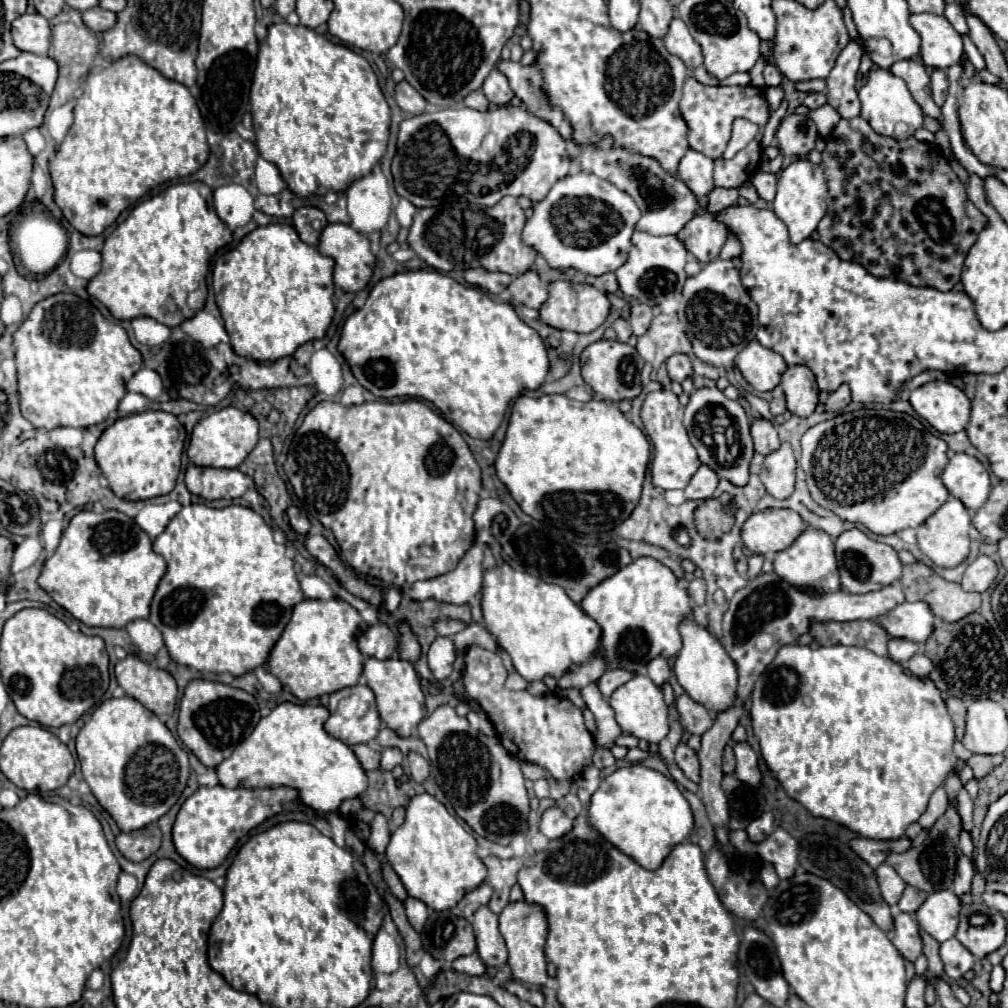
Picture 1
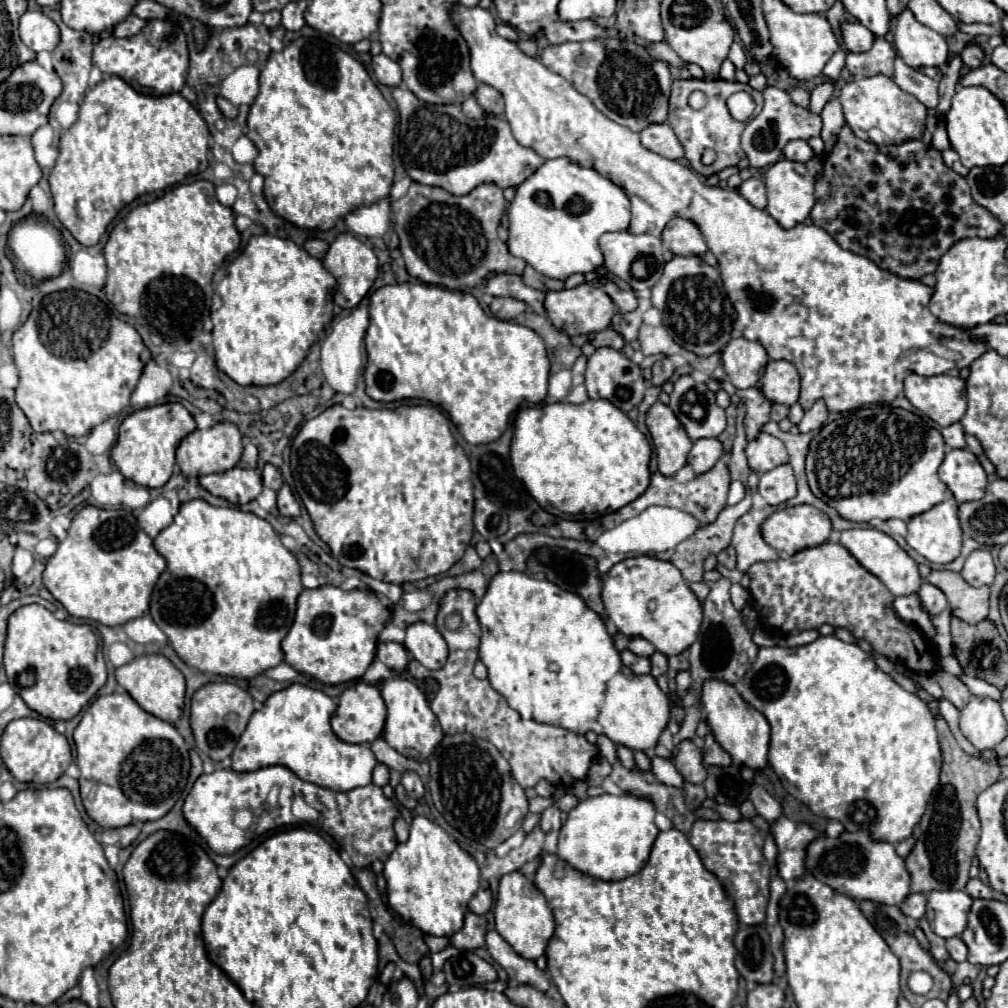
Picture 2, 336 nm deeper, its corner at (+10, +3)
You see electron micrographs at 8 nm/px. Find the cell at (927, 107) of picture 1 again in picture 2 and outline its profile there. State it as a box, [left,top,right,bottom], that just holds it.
[847,37,895,79]

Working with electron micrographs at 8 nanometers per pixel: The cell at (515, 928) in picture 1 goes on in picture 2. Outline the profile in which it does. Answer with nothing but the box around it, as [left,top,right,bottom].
[495,871,555,961]

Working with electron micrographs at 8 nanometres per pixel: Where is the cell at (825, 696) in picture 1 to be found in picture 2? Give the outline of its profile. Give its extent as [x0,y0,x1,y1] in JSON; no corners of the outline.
[741,635,941,843]

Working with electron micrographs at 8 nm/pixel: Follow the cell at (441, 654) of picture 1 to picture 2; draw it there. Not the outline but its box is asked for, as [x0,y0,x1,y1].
[403,623,447,669]

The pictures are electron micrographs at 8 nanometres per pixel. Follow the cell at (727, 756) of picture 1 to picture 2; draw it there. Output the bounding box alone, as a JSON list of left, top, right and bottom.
[703,733,731,767]

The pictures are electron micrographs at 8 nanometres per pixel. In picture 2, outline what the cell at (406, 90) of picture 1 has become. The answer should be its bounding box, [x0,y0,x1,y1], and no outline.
[371,53,403,87]

